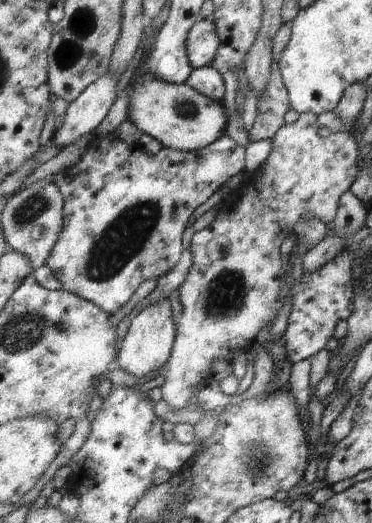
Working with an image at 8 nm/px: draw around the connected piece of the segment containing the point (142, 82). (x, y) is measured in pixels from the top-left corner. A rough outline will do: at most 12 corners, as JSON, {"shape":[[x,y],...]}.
{"shape":[[131,80],[129,119],[164,148],[225,134],[223,103],[187,83]]}

